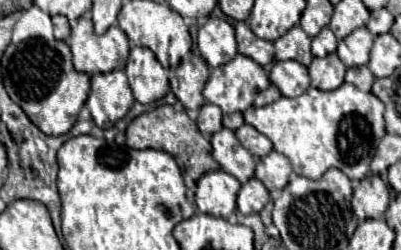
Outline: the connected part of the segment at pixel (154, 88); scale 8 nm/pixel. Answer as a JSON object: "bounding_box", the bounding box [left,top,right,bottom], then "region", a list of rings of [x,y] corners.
{"bounding_box":[126,47,168,103],"region":[[[132,47],[126,63],[126,75],[136,101],[154,103],[166,95],[168,73],[156,57],[152,57],[150,49]]]}

